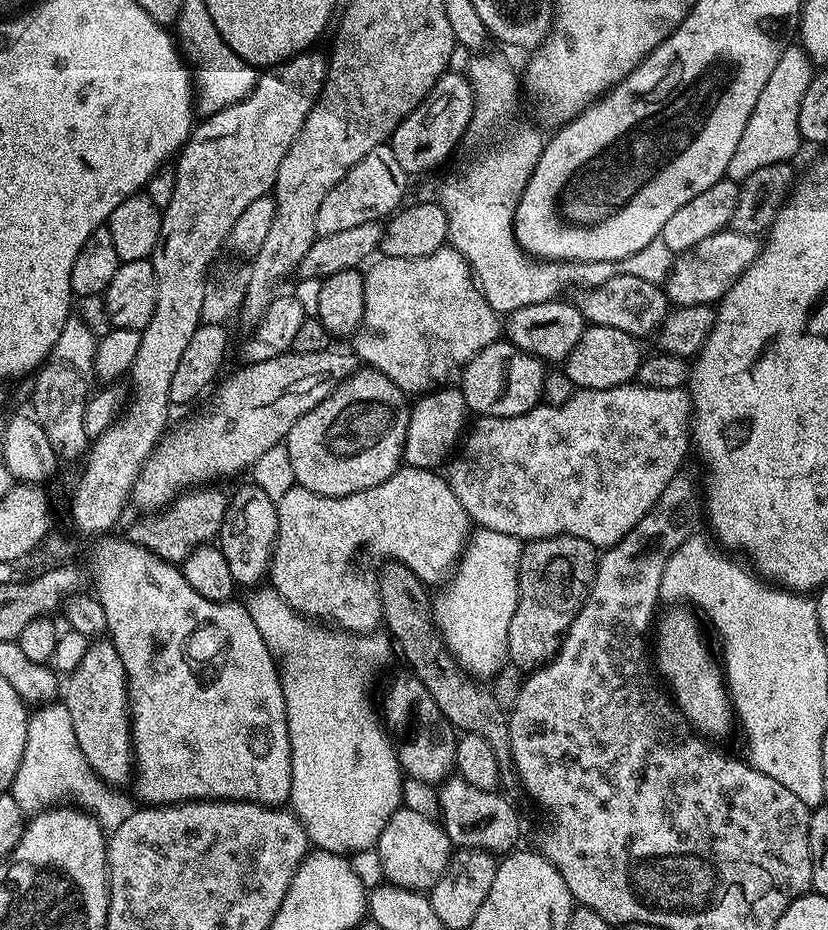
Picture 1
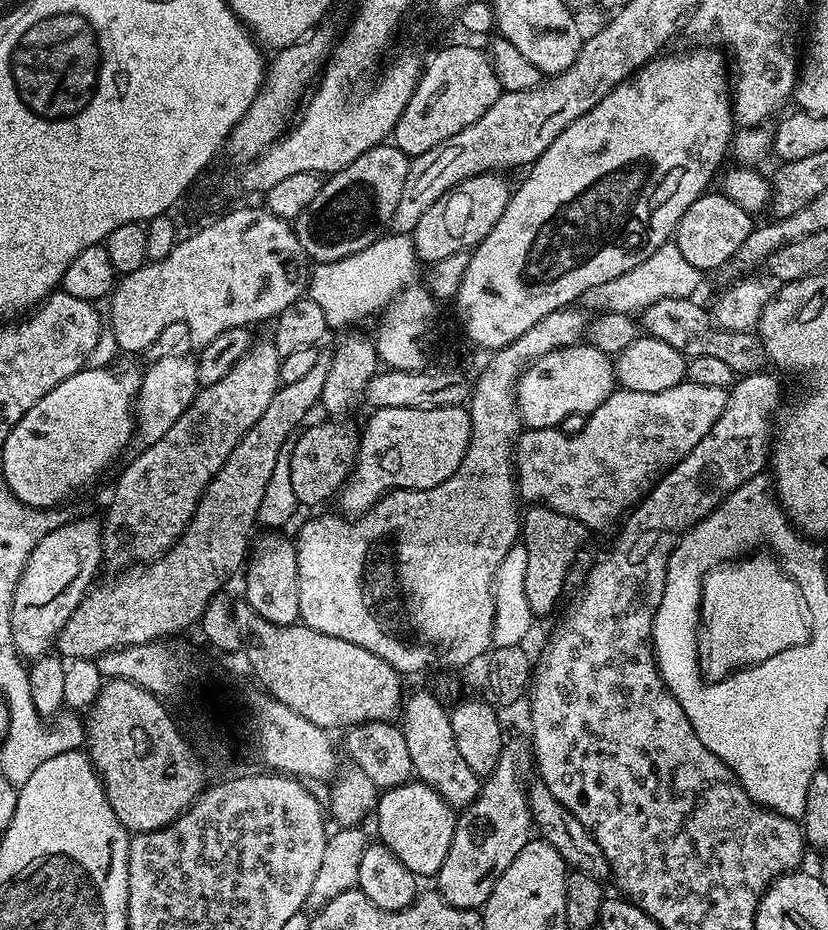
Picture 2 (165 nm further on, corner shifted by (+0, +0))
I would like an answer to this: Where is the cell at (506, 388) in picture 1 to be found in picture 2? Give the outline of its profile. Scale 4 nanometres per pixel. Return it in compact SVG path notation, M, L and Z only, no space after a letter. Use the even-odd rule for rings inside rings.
M581 342L550 350L550 354L542 354L542 358L529 364L521 374L520 381L516 383L516 406L520 410L521 421L528 428L559 428L563 419L570 414L587 416L595 408L602 406L602 402L606 402L606 398L616 387L613 357L590 343Z

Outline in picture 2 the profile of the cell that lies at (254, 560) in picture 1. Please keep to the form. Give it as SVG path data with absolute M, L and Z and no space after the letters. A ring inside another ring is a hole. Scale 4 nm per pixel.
M268 530L265 536L257 535L250 548L250 555L243 569L244 592L243 599L266 622L271 624L294 624L300 620L298 610L298 558L296 546L291 539L288 540L280 530Z

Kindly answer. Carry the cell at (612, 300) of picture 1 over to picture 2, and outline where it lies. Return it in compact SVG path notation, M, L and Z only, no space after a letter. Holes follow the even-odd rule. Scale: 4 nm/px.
M664 298L645 308L642 313L642 328L647 335L674 346L685 358L710 355L726 362L737 377L748 376L765 367L764 343L755 331L739 332L722 329L713 319L713 313L692 298Z

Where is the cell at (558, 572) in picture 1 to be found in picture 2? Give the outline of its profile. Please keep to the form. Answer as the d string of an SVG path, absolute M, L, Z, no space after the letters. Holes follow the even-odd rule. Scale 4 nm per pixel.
M532 506L522 516L522 542L526 546L526 602L530 602L533 617L540 618L556 608L568 571L576 555L584 548L590 536L589 529L582 522L560 514L558 510L543 506Z

